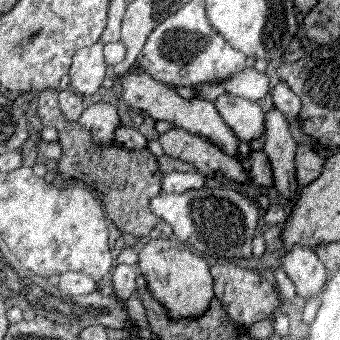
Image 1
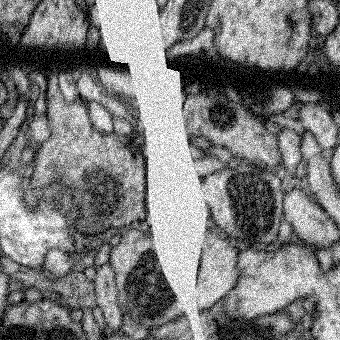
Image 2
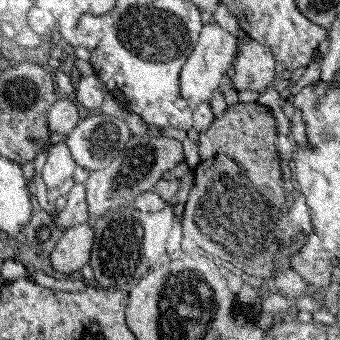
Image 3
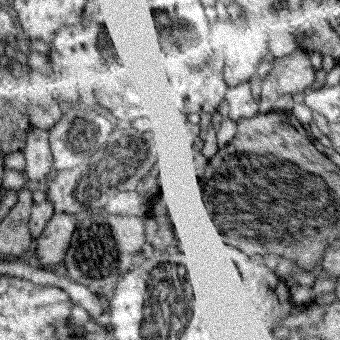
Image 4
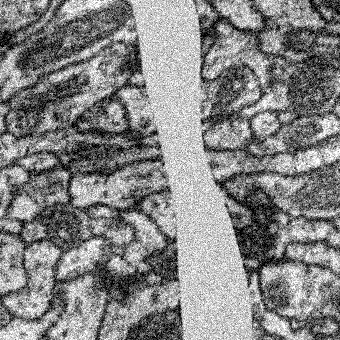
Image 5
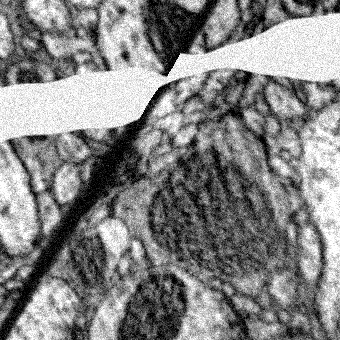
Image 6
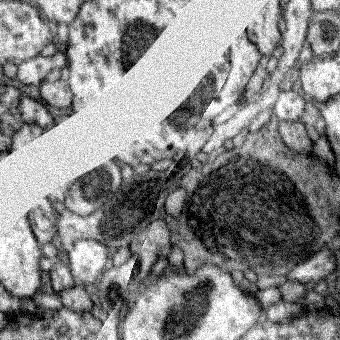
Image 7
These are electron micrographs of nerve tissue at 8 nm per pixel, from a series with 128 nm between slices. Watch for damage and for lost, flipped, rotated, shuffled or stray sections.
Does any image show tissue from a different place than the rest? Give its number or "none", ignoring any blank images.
5

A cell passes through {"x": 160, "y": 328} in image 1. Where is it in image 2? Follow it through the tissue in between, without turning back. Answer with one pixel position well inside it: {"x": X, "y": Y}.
{"x": 222, "y": 338}

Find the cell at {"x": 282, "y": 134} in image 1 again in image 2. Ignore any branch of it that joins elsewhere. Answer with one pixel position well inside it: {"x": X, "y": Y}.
{"x": 339, "y": 211}

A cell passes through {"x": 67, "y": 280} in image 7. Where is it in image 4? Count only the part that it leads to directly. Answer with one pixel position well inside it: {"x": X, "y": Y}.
{"x": 41, "y": 214}

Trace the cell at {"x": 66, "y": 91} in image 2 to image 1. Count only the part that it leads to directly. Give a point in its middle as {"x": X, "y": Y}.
{"x": 101, "y": 119}

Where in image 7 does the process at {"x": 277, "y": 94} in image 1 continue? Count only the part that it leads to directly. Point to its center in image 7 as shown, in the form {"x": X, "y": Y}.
{"x": 34, "y": 112}

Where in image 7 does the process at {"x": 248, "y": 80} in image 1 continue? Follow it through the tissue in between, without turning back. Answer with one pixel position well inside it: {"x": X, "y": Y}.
{"x": 57, "y": 93}

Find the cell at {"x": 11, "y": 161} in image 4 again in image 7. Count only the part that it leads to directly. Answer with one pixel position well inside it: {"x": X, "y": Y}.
{"x": 43, "y": 218}

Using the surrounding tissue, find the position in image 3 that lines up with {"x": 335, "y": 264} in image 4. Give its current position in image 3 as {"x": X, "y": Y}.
{"x": 300, "y": 286}

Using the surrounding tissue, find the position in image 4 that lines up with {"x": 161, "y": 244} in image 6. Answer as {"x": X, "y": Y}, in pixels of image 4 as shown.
{"x": 173, "y": 242}

